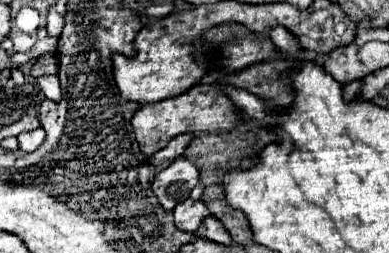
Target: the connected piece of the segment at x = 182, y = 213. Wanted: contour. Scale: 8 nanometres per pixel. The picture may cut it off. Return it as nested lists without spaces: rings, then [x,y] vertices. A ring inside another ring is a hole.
[[[186,199],[186,201],[178,203],[172,213],[174,213],[176,227],[186,233],[194,233],[200,227],[200,223],[204,221],[204,217],[208,217],[208,209],[200,199],[198,201]]]

